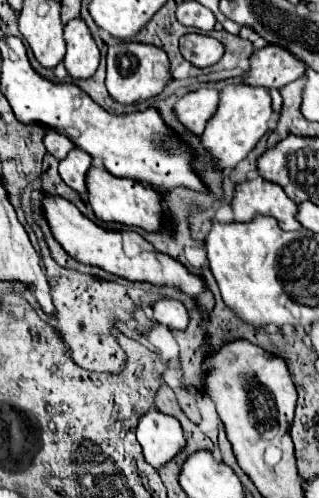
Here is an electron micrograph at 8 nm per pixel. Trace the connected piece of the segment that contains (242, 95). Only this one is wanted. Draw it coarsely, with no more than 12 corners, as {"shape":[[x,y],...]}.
{"shape":[[227,84],[201,134],[235,168],[269,132],[267,88]]}

